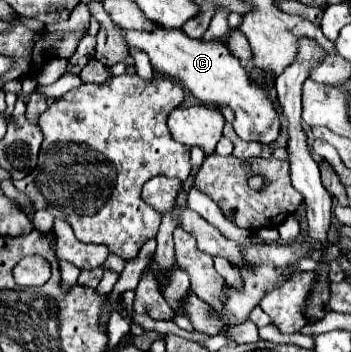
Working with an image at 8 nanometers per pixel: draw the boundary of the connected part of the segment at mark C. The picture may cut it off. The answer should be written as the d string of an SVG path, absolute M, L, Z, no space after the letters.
M157 27L153 31L121 29L121 35L129 47L147 53L157 75L169 77L171 81L179 83L201 103L231 107L237 119L237 123L233 123L233 129L243 141L259 141L267 145L277 139L279 119L271 103L269 91L263 89L261 83L249 79L245 69L241 69L239 61L231 57L223 43L203 43L199 39L187 37L181 29L165 27Z

